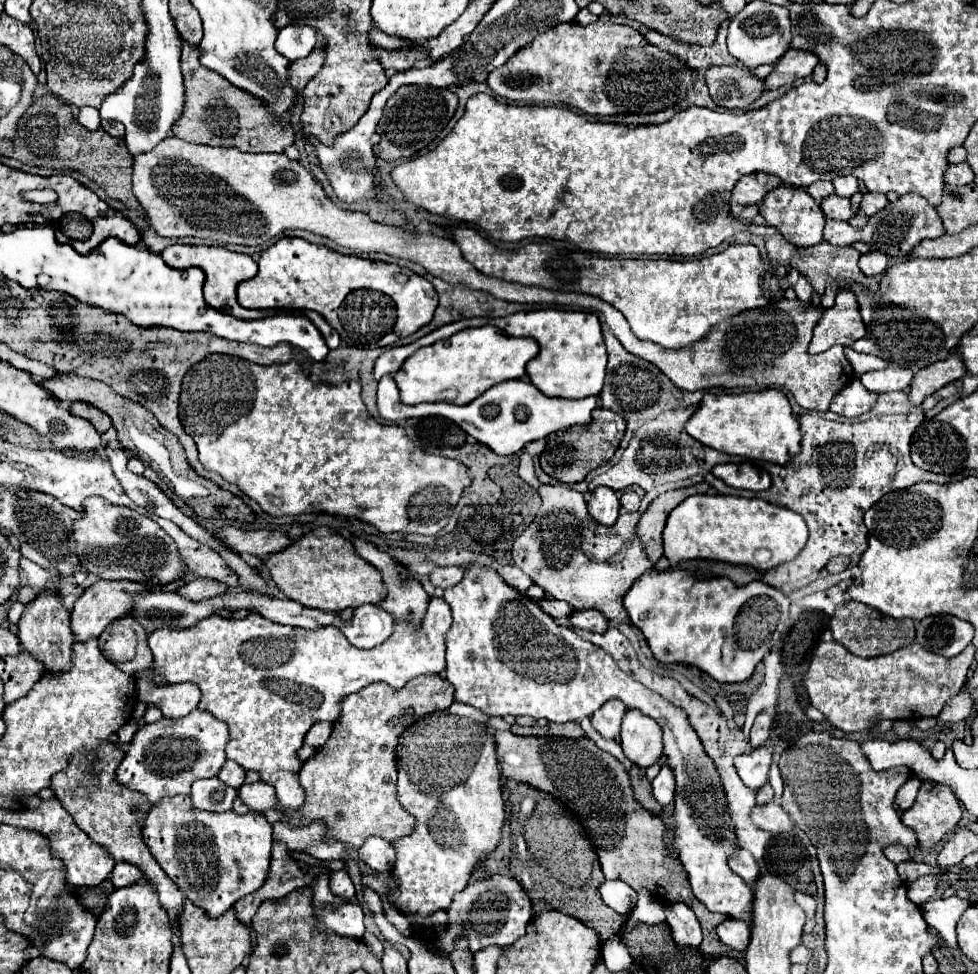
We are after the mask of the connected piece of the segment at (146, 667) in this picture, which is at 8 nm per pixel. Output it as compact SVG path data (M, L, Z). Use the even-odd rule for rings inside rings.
M142 635L142 643L139 643L139 646L142 646L142 648L136 651L136 656L132 661L116 664L120 670L130 675L134 675L136 671L150 673L150 669L154 665L154 657L152 657L152 651L150 651L150 647L146 643L146 635Z

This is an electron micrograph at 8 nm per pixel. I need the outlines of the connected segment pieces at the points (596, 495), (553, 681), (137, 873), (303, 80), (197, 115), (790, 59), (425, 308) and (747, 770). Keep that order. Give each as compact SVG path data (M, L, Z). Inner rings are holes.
M598 487L588 501L588 513L594 517L594 521L602 525L614 525L620 515L620 499L616 491L610 491L608 487Z
M466 567L466 575L462 583L444 591L444 599L452 609L452 627L446 637L446 679L454 685L454 699L466 705L472 705L486 715L530 715L534 719L548 719L552 723L568 723L580 721L584 717L592 717L596 709L600 709L608 699L618 697L628 709L640 709L642 713L656 719L656 723L664 729L664 753L662 761L674 767L676 775L676 799L674 799L674 827L676 839L672 841L678 859L684 863L694 895L710 909L724 913L728 917L742 917L752 923L752 889L746 885L730 867L728 855L732 855L736 845L734 827L730 823L728 805L724 799L724 791L720 785L720 777L716 773L714 763L706 753L702 753L702 743L698 735L692 731L686 713L678 711L672 703L666 703L654 691L642 687L642 683L634 681L630 675L620 671L614 659L594 647L590 641L582 639L572 631L572 627L558 625L550 615L546 615L534 601L526 595L514 591L502 577L486 567Z
M124 861L116 863L116 867L114 867L112 875L110 875L114 887L118 887L118 889L120 887L128 887L130 883L136 883L140 877L142 877L142 871L136 865L124 863Z
M320 49L320 51L314 51L310 57L306 59L298 59L290 65L290 85L300 91L306 87L306 83L320 71L322 67L322 59L326 57L326 51Z
M182 41L182 75L184 75L184 111L174 123L172 133L178 139L200 143L236 147L248 153L284 153L294 143L294 131L290 123L274 123L270 113L246 91L240 91L216 71L202 67L196 47Z
M790 49L778 63L770 77L766 77L766 89L776 89L786 83L794 83L796 79L806 79L812 75L814 67L820 63L820 59L802 49Z
M282 237L272 247L262 251L258 261L258 275L254 279L242 281L238 285L238 303L246 309L312 309L318 311L342 337L342 341L360 345L360 347L388 347L402 337L416 333L420 327L432 321L434 309L438 305L438 293L434 285L416 275L410 269L382 263L382 261L368 261L356 255L336 253L324 245L308 243L300 237ZM396 275L406 275L406 283L398 283ZM356 321L368 321L368 331L358 333L354 327Z
M766 745L752 749L746 755L738 755L734 759L734 767L740 775L740 779L744 781L746 787L758 791L766 781L768 781L768 769L770 769L770 751Z

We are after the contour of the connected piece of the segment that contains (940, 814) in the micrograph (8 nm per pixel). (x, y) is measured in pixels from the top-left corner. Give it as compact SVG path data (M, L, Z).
M924 781L914 805L902 813L906 827L916 831L918 845L932 849L946 839L962 817L960 803L948 785L936 781Z

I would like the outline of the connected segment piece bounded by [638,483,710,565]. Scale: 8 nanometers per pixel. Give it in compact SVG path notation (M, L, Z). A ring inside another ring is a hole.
M698 483L698 485L692 485L692 487L666 491L666 493L658 495L650 503L650 507L642 513L640 523L638 523L638 537L642 539L642 543L646 543L646 553L650 555L652 565L664 555L664 549L662 549L662 531L664 531L668 513L674 507L678 507L686 497L698 495L698 493L708 493L708 491L710 491L708 483Z

